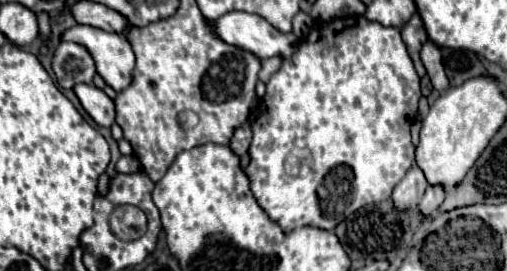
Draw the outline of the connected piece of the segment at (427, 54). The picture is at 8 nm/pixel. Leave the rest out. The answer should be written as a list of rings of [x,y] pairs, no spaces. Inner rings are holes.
[[[425,43],[423,49],[421,49],[421,61],[427,69],[427,75],[433,83],[433,87],[437,91],[443,91],[449,87],[449,81],[445,77],[445,69],[443,69],[443,63],[441,63],[441,53],[439,53],[439,47],[433,45],[433,43]]]

